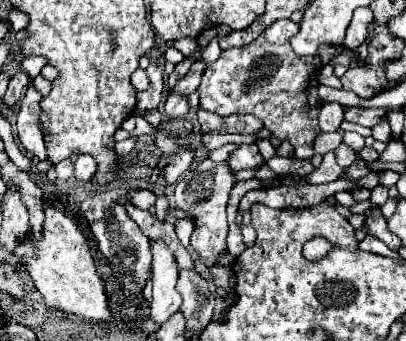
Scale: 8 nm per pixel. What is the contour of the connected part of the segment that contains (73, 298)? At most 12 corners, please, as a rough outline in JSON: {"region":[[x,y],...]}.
{"region":[[44,201],[16,247],[50,307],[112,321],[78,225]]}

